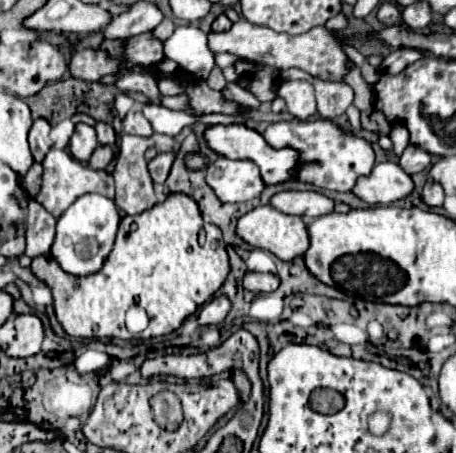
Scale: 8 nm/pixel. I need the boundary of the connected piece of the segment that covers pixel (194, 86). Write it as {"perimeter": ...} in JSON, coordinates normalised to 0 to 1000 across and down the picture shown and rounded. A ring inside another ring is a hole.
{"perimeter":[[[428,179],[410,192],[410,205],[419,214],[419,236],[428,241],[428,254],[441,249],[498,249],[498,254],[524,254],[529,232],[498,223],[485,201],[467,201],[450,179]]]}

